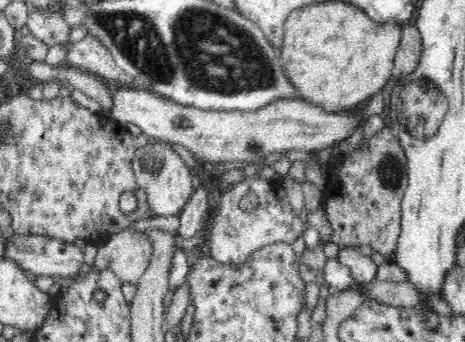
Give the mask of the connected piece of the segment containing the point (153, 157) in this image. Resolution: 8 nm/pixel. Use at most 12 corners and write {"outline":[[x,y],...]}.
{"outline":[[148,139],[132,157],[153,216],[179,215],[195,191],[172,144]]}

